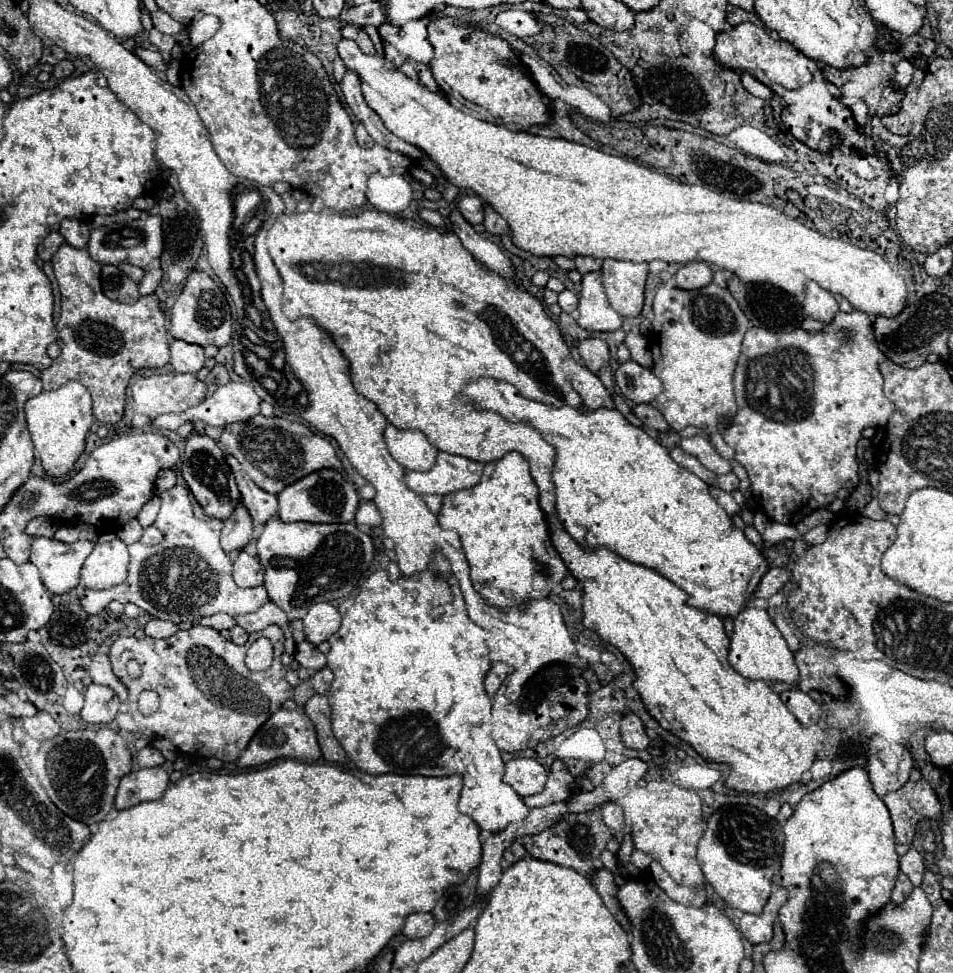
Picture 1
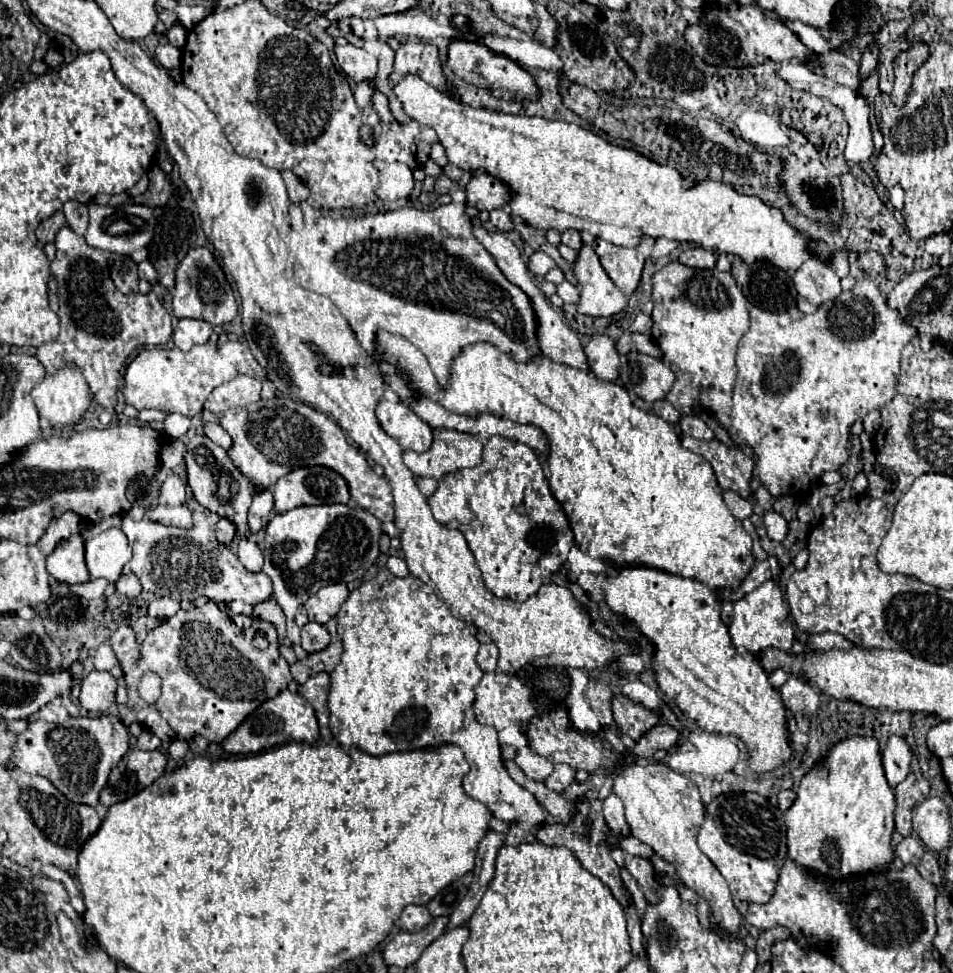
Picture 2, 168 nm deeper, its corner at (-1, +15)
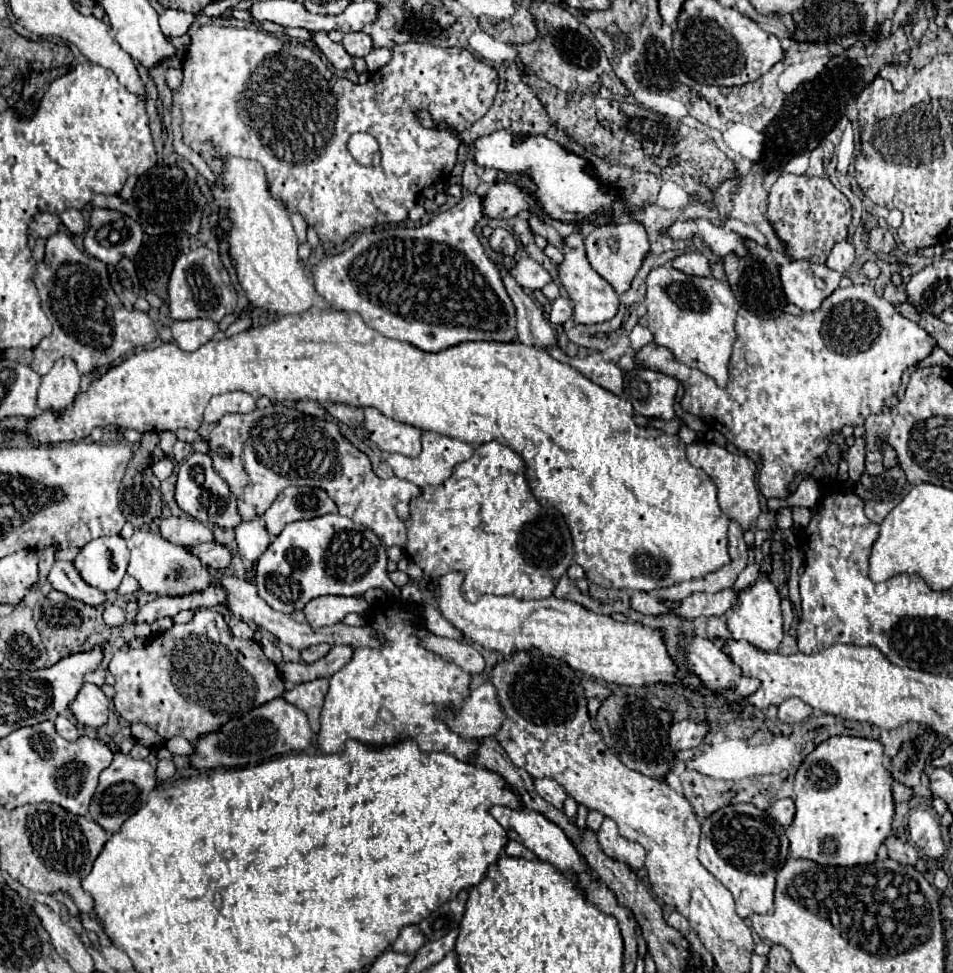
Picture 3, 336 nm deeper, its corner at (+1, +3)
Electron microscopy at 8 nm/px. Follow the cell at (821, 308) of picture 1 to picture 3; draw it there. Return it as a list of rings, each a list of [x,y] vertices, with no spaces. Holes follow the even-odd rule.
[[[797,259],[779,265],[781,285],[788,303],[803,311],[815,311],[837,287],[841,273],[809,259]]]

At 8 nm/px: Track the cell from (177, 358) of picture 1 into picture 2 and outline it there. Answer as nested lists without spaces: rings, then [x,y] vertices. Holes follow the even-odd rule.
[[[179,319],[177,329],[173,331],[173,343],[181,351],[189,351],[193,345],[207,343],[211,333],[213,333],[213,327],[207,321]]]

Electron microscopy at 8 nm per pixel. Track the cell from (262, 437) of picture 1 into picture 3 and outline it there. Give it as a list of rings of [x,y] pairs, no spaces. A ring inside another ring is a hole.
[[[271,405],[267,409],[255,409],[253,413],[241,415],[225,415],[215,429],[209,433],[209,457],[213,459],[213,469],[217,475],[229,485],[231,493],[237,499],[237,511],[243,521],[253,521],[261,517],[275,497],[289,485],[299,487],[319,487],[327,491],[327,495],[335,501],[339,507],[339,513],[353,519],[355,523],[371,529],[383,545],[399,545],[403,547],[407,541],[407,529],[403,521],[395,513],[395,505],[401,501],[411,501],[421,493],[421,487],[391,477],[391,479],[379,479],[373,469],[371,461],[365,453],[361,453],[349,439],[345,439],[339,431],[339,425],[335,421],[317,419],[311,415],[305,415],[297,409],[289,409],[285,405]]]

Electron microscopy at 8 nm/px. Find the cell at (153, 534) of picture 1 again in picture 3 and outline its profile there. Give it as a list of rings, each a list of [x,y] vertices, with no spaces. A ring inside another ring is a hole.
[[[167,517],[159,525],[161,535],[177,545],[201,545],[201,543],[213,543],[213,531],[203,525],[197,519],[185,519],[185,517]]]

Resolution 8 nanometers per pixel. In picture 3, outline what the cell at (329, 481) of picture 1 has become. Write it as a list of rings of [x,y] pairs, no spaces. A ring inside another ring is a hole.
[[[287,487],[265,511],[263,519],[265,519],[267,531],[273,537],[277,537],[287,523],[321,517],[335,511],[337,511],[337,505],[327,497],[327,493],[323,493],[323,489]]]

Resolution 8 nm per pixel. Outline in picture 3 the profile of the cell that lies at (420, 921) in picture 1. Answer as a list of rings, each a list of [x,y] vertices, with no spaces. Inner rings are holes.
[[[409,925],[409,927],[403,927],[403,929],[401,929],[397,941],[395,941],[391,947],[393,947],[393,951],[397,951],[397,953],[415,955],[415,953],[421,949],[423,943],[425,943],[425,937],[423,937],[423,933],[419,931],[419,927],[417,927],[417,925]]]

